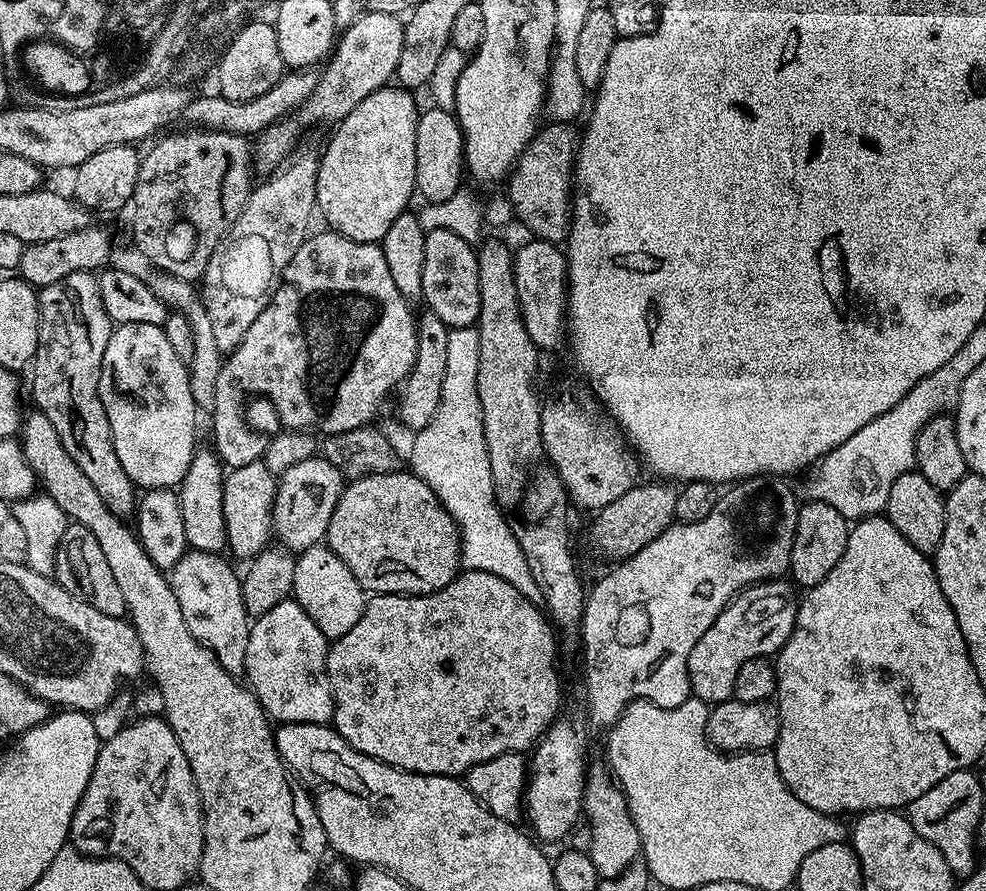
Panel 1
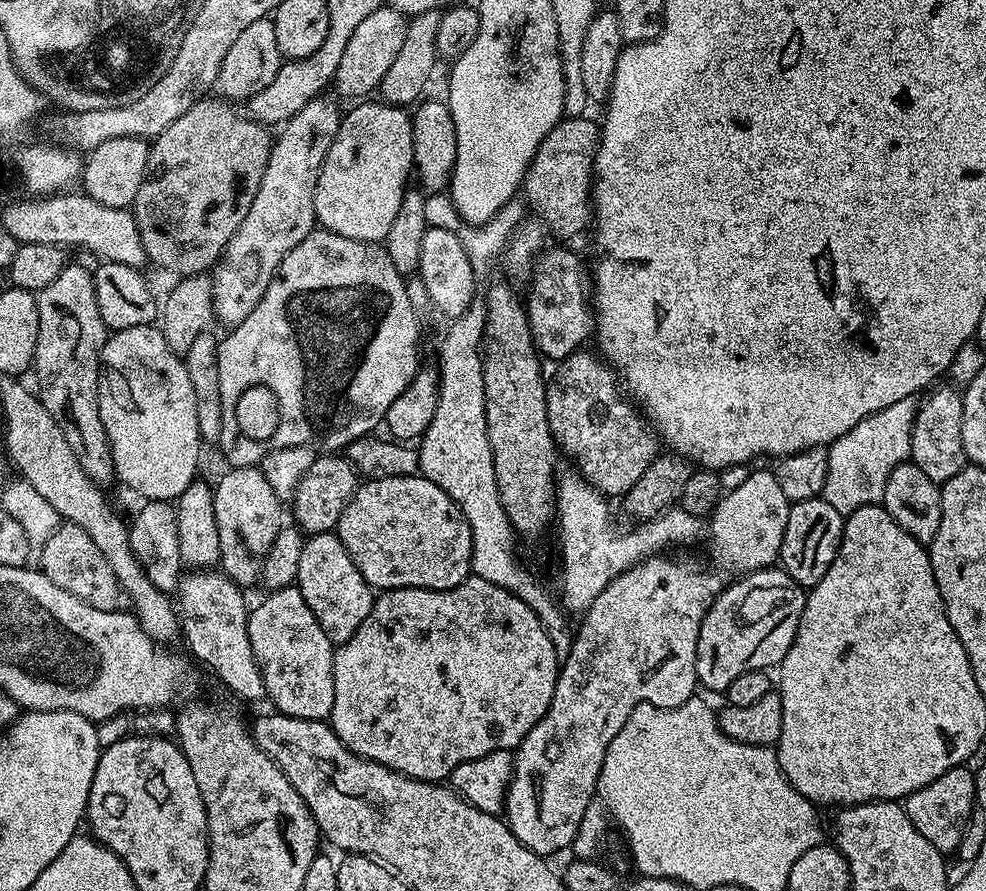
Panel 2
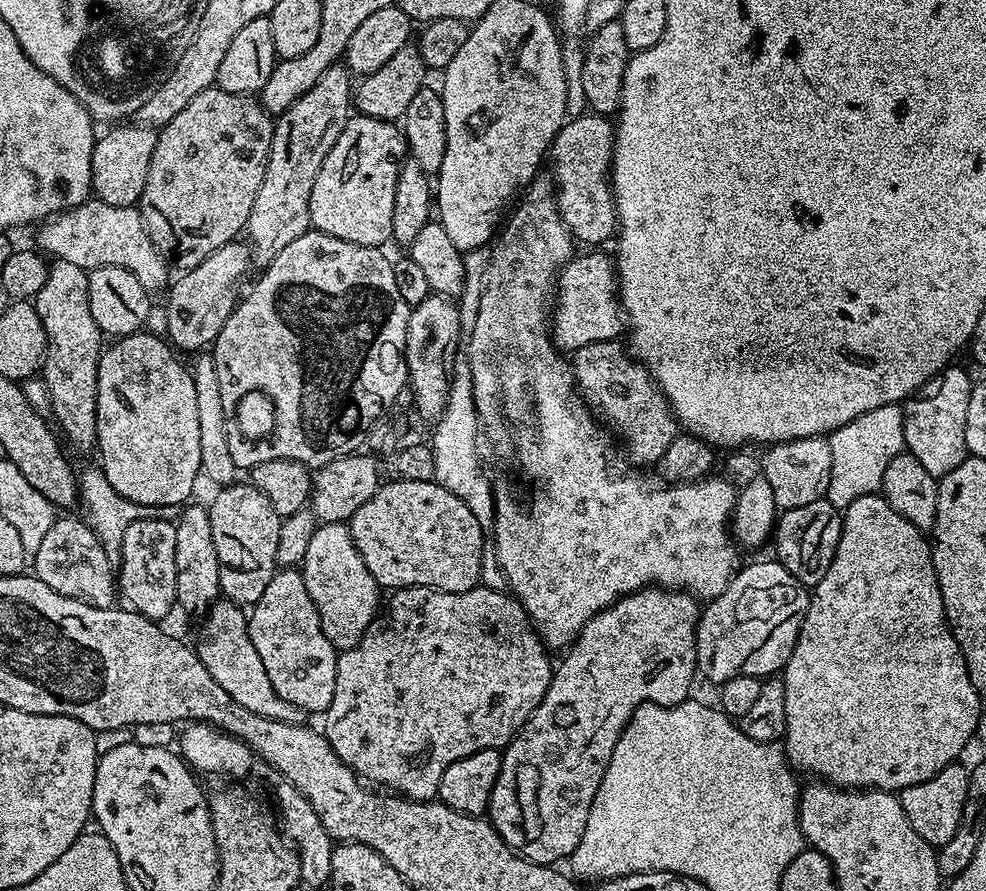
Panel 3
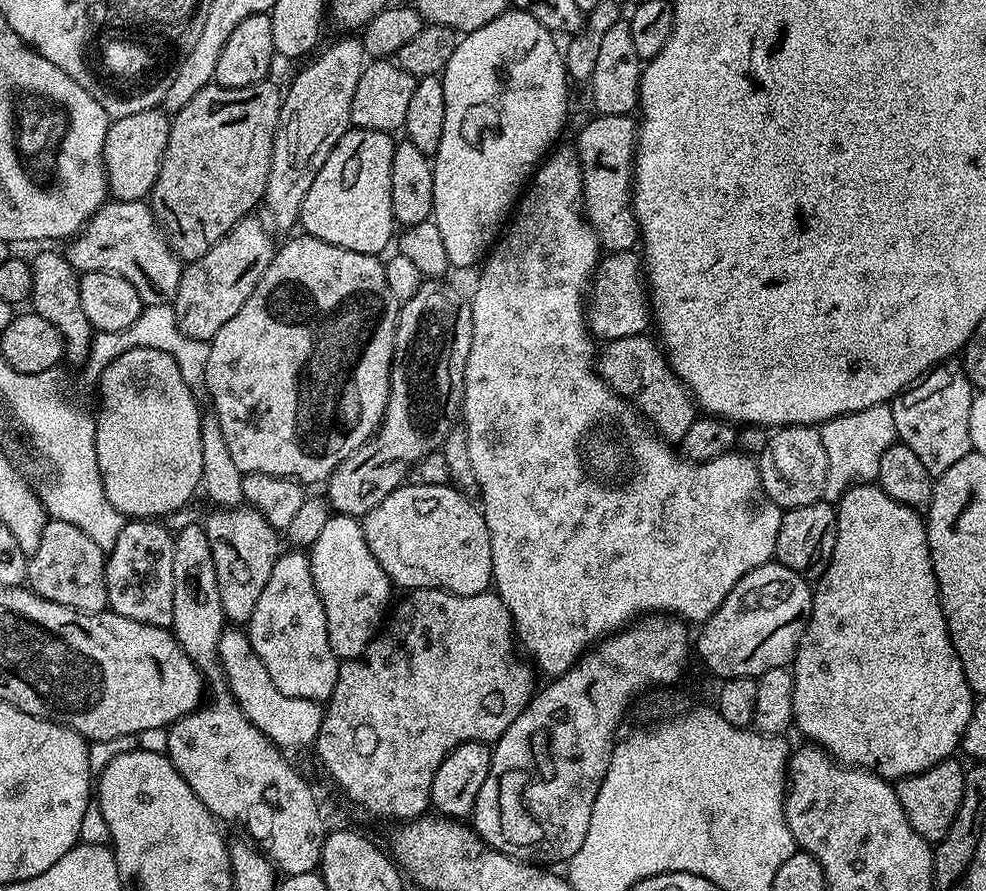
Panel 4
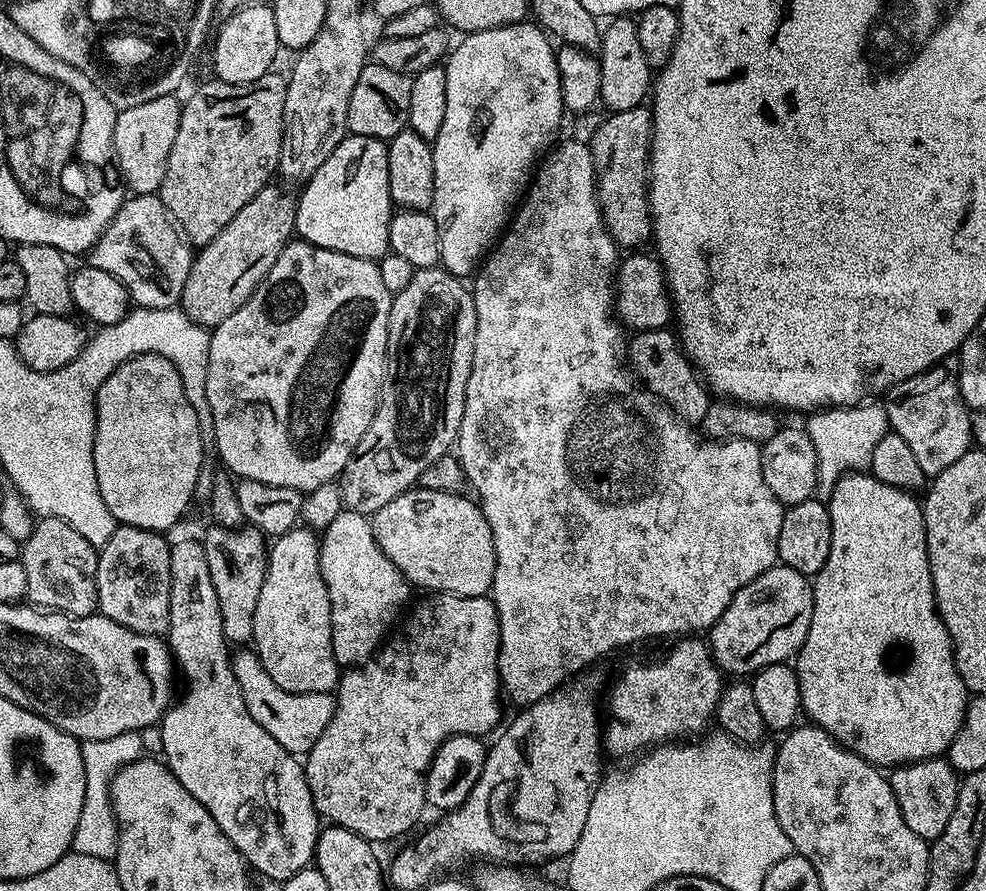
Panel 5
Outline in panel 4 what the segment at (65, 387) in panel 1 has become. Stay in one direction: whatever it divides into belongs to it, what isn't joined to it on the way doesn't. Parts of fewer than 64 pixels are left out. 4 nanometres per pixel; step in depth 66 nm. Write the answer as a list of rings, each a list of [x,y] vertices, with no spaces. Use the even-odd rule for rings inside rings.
[[[40,252],[31,257],[34,286],[32,287],[31,311],[42,318],[46,318],[58,330],[64,340],[64,353],[66,360],[76,366],[83,365],[88,359],[88,351],[92,346],[94,329],[86,318],[86,310],[82,310],[82,294],[80,293],[80,276],[67,255],[56,252]]]

